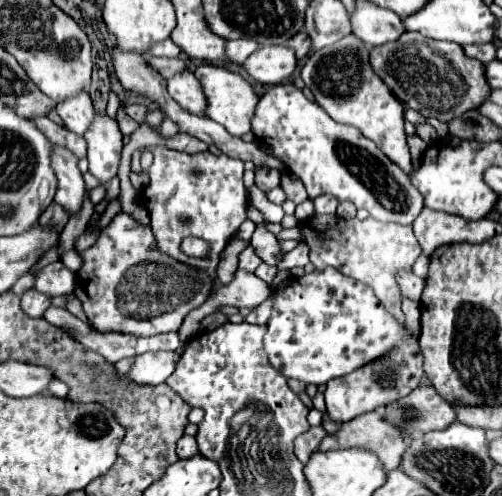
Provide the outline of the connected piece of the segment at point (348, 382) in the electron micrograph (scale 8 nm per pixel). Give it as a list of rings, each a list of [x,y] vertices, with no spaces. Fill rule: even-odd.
[[[403,324],[401,340],[395,350],[387,352],[383,358],[377,358],[347,376],[333,378],[327,382],[327,390],[325,390],[327,416],[341,424],[349,422],[359,414],[371,412],[379,406],[387,406],[387,404],[407,396],[409,392],[413,392],[419,386],[421,378],[423,378],[423,356],[419,350],[419,342],[417,342],[415,334]]]

